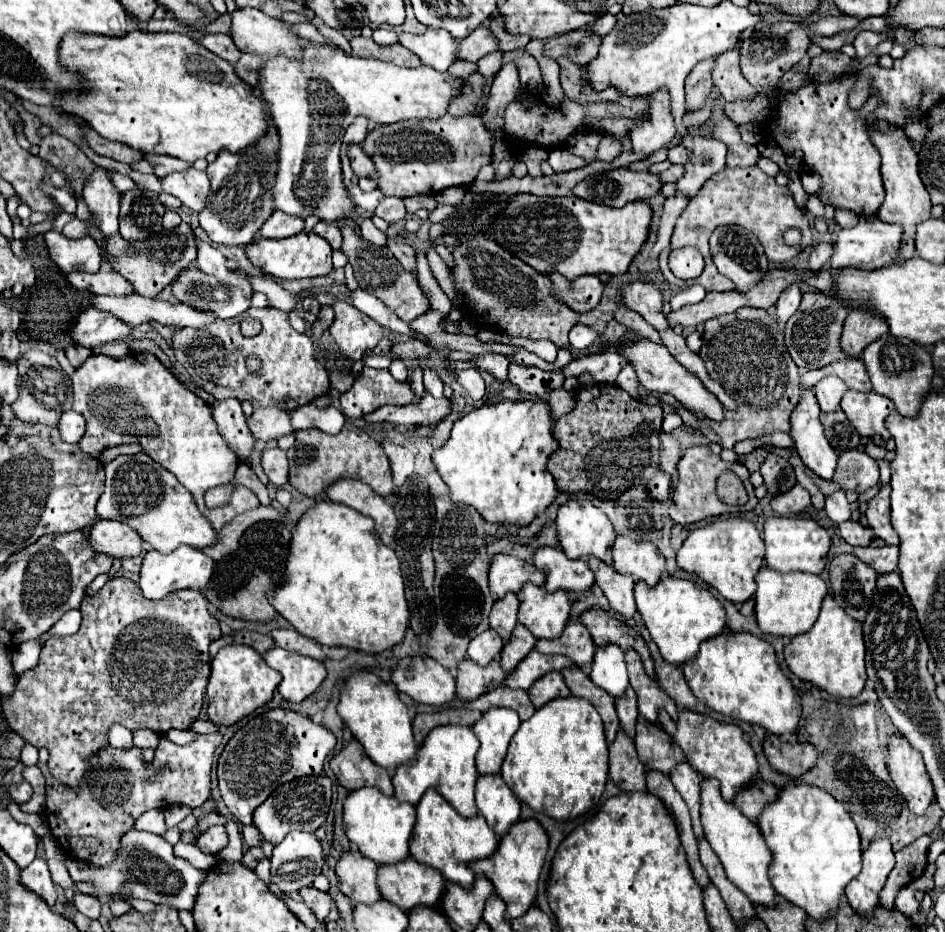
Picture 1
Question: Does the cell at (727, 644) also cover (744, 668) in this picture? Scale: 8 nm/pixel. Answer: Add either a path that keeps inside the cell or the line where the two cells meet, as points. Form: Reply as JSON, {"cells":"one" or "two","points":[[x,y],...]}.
{"cells":"one","points":[[746,659]]}

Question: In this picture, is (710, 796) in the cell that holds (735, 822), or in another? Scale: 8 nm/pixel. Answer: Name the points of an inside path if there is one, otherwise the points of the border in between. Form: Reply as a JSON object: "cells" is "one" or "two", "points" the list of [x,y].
{"cells":"one","points":[[721,809]]}

